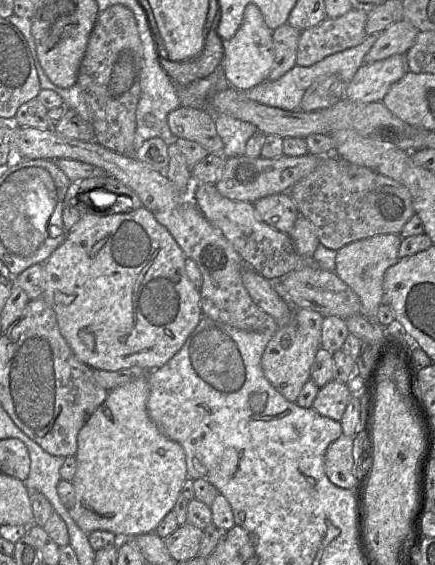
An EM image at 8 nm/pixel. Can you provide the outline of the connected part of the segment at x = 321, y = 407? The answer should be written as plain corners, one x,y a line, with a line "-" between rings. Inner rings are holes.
331,380
319,389
312,408
322,416
340,421
349,403
350,396
350,384

